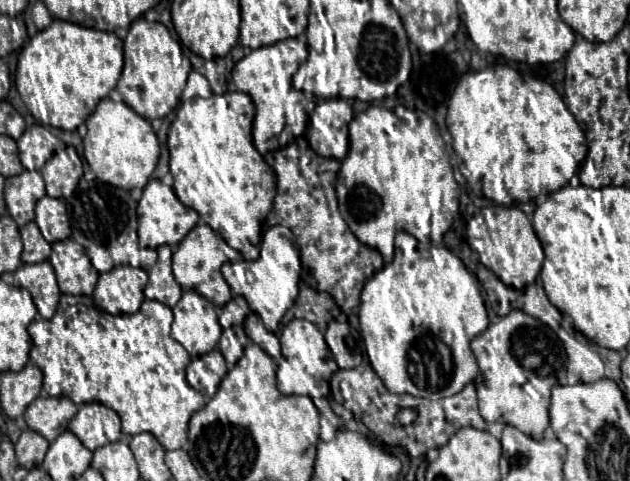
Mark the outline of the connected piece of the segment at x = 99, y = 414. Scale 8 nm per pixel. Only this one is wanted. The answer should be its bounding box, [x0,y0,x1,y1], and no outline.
[69,403,121,451]

